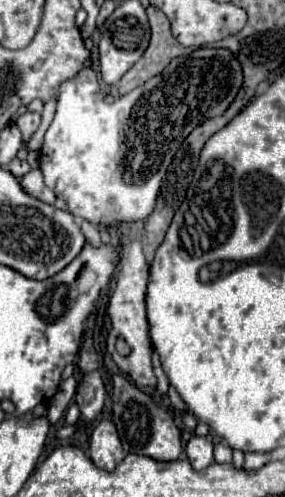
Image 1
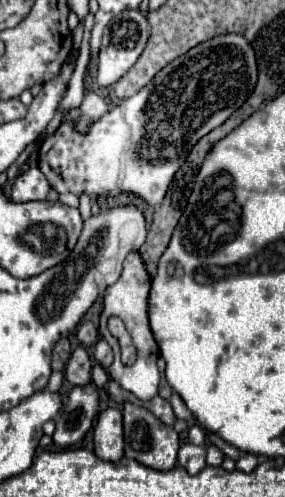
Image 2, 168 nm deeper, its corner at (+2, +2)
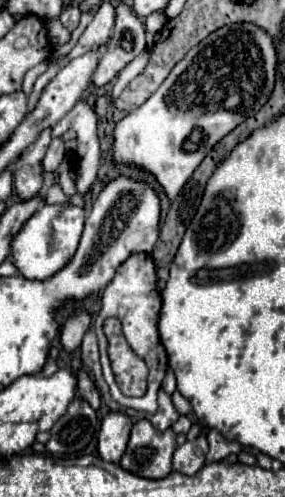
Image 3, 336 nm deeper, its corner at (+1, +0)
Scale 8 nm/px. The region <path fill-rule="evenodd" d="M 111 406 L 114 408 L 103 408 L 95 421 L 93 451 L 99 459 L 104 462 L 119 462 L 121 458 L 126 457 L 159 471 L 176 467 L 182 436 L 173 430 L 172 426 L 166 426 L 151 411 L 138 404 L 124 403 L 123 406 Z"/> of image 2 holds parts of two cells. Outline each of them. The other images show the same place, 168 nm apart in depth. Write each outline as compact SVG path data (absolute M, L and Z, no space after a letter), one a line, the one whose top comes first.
M124 403L121 409L124 425L124 457L137 460L139 464L153 470L166 471L176 467L182 436L173 430L172 426L166 426L151 411L138 404Z
M121 406L103 408L95 421L94 454L104 462L119 462L124 458L124 425Z

